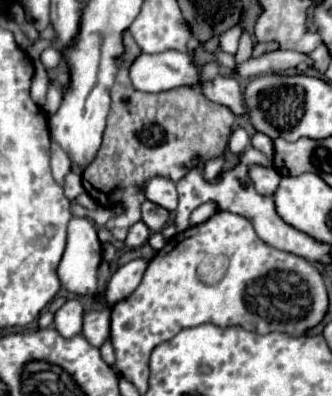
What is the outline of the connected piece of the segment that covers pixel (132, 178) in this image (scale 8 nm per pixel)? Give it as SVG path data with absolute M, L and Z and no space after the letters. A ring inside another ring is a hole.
M123 32L123 46L125 46L125 52L119 56L121 68L119 68L115 84L111 88L111 110L109 110L107 128L105 128L105 134L103 134L99 158L95 158L83 172L85 190L93 198L97 198L97 202L101 206L111 206L111 204L123 204L125 206L125 214L115 216L107 222L107 230L119 242L125 240L129 226L135 224L137 220L141 220L139 206L145 200L143 184L147 182L147 178L165 176L165 178L178 182L184 176L184 168L189 172L199 164L199 160L209 162L209 160L221 156L227 150L231 126L233 126L233 120L235 120L235 114L227 106L221 106L221 104L215 104L215 102L203 98L203 94L199 90L179 88L179 90L163 92L163 94L137 92L133 88L131 80L129 80L129 66L131 66L133 58L139 56L139 48L135 46L131 34L125 34L125 32ZM123 98L129 98L129 104L123 104Z

